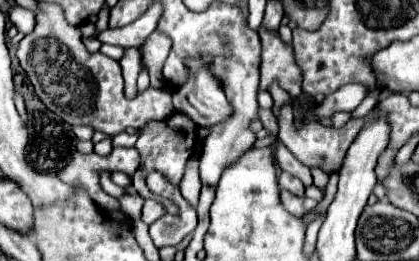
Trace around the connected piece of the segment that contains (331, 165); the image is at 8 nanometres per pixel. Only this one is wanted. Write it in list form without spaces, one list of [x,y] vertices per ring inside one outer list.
[[[283,105],[279,115],[277,115],[277,123],[279,123],[279,141],[305,165],[309,167],[319,167],[323,169],[325,173],[331,173],[331,171],[337,171],[341,167],[341,161],[343,161],[343,155],[347,151],[347,147],[351,145],[351,141],[357,137],[359,129],[365,125],[367,117],[363,119],[351,119],[343,129],[331,129],[331,127],[323,127],[321,123],[309,123],[309,125],[303,125],[303,127],[295,127],[293,123],[293,109],[291,105]]]

